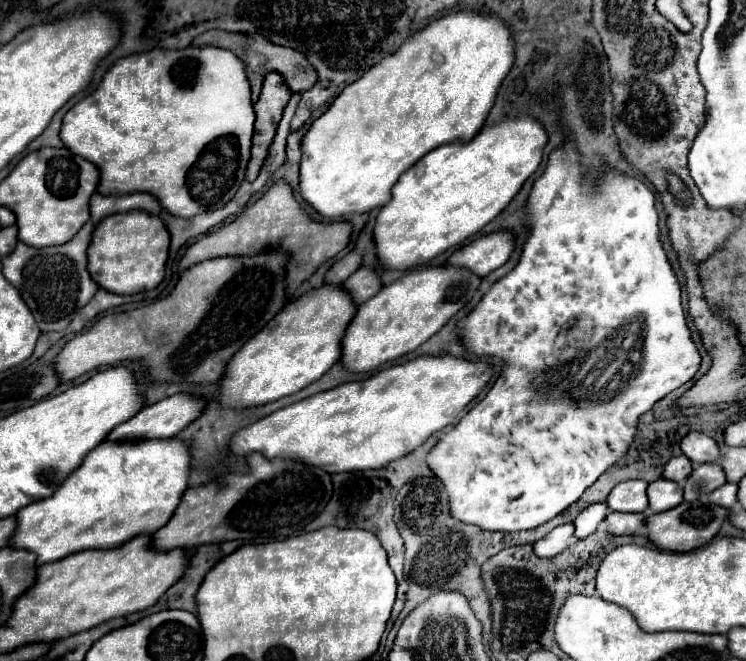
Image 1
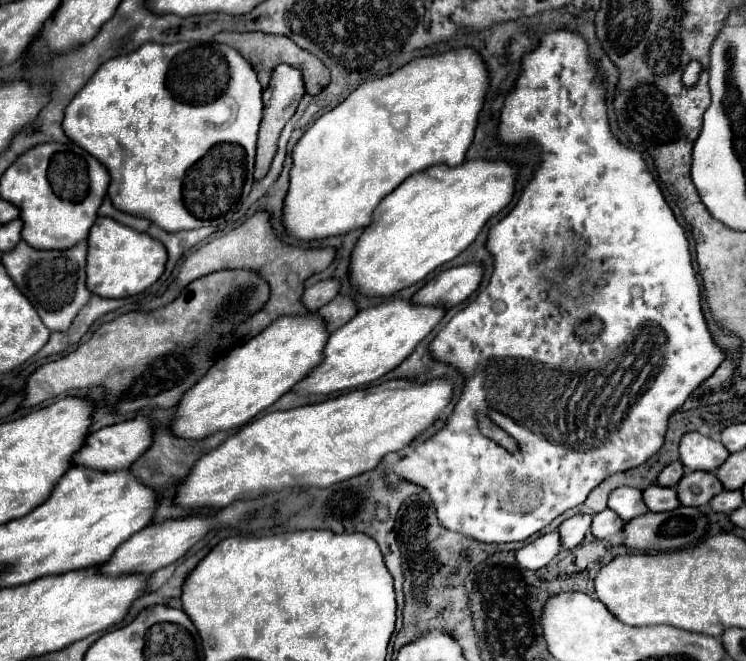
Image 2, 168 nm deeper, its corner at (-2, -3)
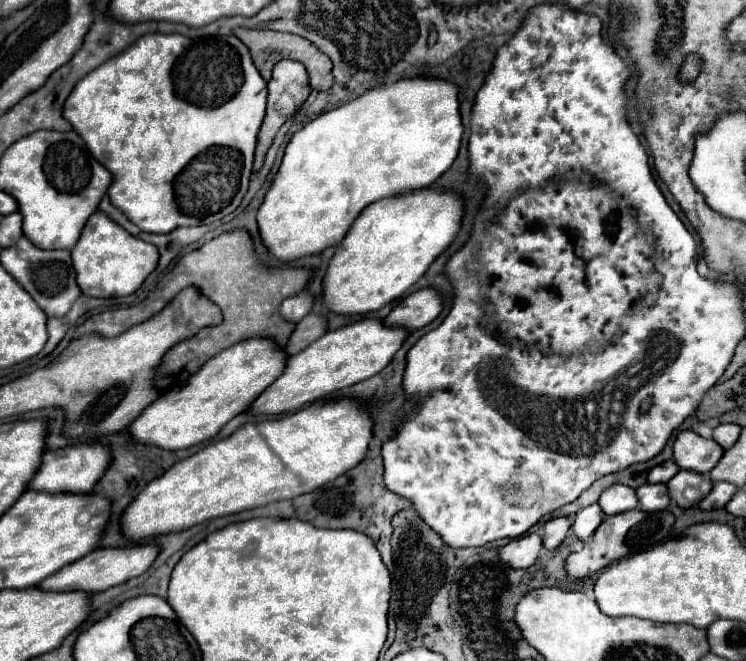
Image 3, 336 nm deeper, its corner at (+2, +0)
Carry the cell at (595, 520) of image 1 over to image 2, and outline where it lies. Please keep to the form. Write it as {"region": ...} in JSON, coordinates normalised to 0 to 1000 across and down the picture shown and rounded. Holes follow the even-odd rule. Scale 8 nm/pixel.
{"region":[[[771,779],[760,788],[755,788],[747,800],[752,809],[752,828],[755,831],[773,828],[790,800],[790,791],[792,791],[792,779]]]}

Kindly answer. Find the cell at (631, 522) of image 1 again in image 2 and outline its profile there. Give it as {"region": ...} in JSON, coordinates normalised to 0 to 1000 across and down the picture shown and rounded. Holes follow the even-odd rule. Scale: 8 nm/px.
{"region":[[[811,770],[811,773],[806,773],[806,776],[800,776],[800,779],[795,782],[790,803],[792,803],[800,815],[814,815],[816,809],[832,806],[832,797],[835,797],[835,788],[830,785],[830,779],[822,776],[819,770]]]}

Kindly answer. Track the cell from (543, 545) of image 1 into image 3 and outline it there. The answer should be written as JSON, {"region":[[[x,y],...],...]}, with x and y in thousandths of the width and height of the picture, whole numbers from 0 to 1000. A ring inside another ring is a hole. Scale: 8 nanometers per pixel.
{"region":[[[714,805],[690,814],[680,826],[674,826],[669,832],[669,844],[685,859],[709,859],[720,850],[725,832],[728,832],[728,814]]]}

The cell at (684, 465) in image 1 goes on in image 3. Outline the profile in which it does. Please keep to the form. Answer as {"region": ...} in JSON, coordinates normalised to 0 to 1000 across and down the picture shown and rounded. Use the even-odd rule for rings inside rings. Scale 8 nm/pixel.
{"region":[[[894,696],[894,699],[878,705],[878,708],[870,714],[867,729],[873,729],[873,732],[881,732],[881,729],[897,729],[899,720],[908,717],[908,711],[910,711],[910,705],[908,705],[902,696]]]}

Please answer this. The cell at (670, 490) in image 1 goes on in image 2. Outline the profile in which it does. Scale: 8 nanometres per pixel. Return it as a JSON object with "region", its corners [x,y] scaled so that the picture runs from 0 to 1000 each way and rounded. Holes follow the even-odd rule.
{"region":[[[873,734],[862,743],[862,758],[870,767],[870,773],[902,773],[910,767],[910,755],[905,740],[899,737],[886,737],[886,734]]]}

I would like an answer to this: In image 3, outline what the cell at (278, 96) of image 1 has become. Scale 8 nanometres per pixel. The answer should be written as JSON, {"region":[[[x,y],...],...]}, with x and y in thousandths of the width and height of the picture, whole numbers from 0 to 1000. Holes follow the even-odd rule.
{"region":[[[377,91],[369,97],[366,103],[366,118],[361,124],[361,145],[358,145],[358,172],[355,172],[355,182],[353,182],[353,191],[350,191],[350,200],[347,200],[347,212],[345,212],[345,230],[342,230],[342,251],[339,257],[347,260],[350,251],[353,251],[353,242],[355,242],[355,233],[361,227],[361,221],[366,218],[366,209],[371,203],[371,197],[377,194],[377,188],[393,175],[401,160],[412,151],[417,133],[414,133],[414,118],[412,118],[412,106],[403,94],[393,94],[393,91]]]}

